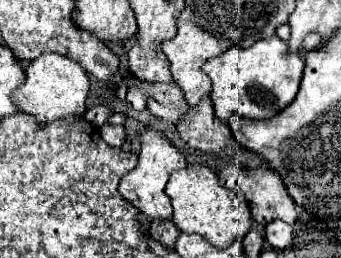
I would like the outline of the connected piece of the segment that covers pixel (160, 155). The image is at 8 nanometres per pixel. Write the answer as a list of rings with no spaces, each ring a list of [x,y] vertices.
[[[146,124],[144,128],[140,128],[138,136],[140,136],[138,166],[122,178],[120,194],[124,198],[128,198],[136,208],[140,208],[140,212],[146,214],[150,220],[152,218],[170,218],[174,210],[172,210],[172,200],[166,194],[166,184],[174,170],[180,170],[188,164],[186,156],[164,136],[164,132],[156,130],[152,124]]]

